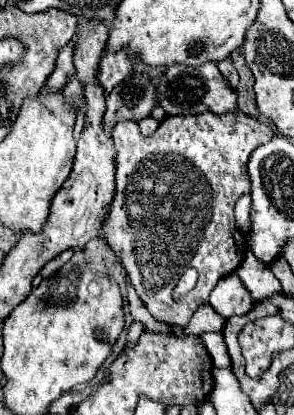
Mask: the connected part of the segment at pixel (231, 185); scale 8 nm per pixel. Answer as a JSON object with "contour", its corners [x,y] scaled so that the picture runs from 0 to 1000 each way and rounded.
{"contour":[[[816,263],[755,277],[701,267],[680,277],[558,282],[517,330],[483,330],[463,292],[408,292],[388,306],[381,335],[395,354],[395,465],[347,537],[340,571],[415,634],[442,682],[456,687],[571,687],[585,706],[585,692],[639,643],[680,658],[667,692],[639,711],[626,711],[605,730],[585,720],[578,759],[558,778],[633,788],[660,749],[707,730],[707,711],[735,682],[762,663],[782,663],[796,648],[810,648],[816,629],[830,624],[837,581],[803,547],[796,494],[823,470],[850,465],[850,427],[837,412],[850,369],[918,340],[932,325],[939,320],[918,301],[823,272]]]}

